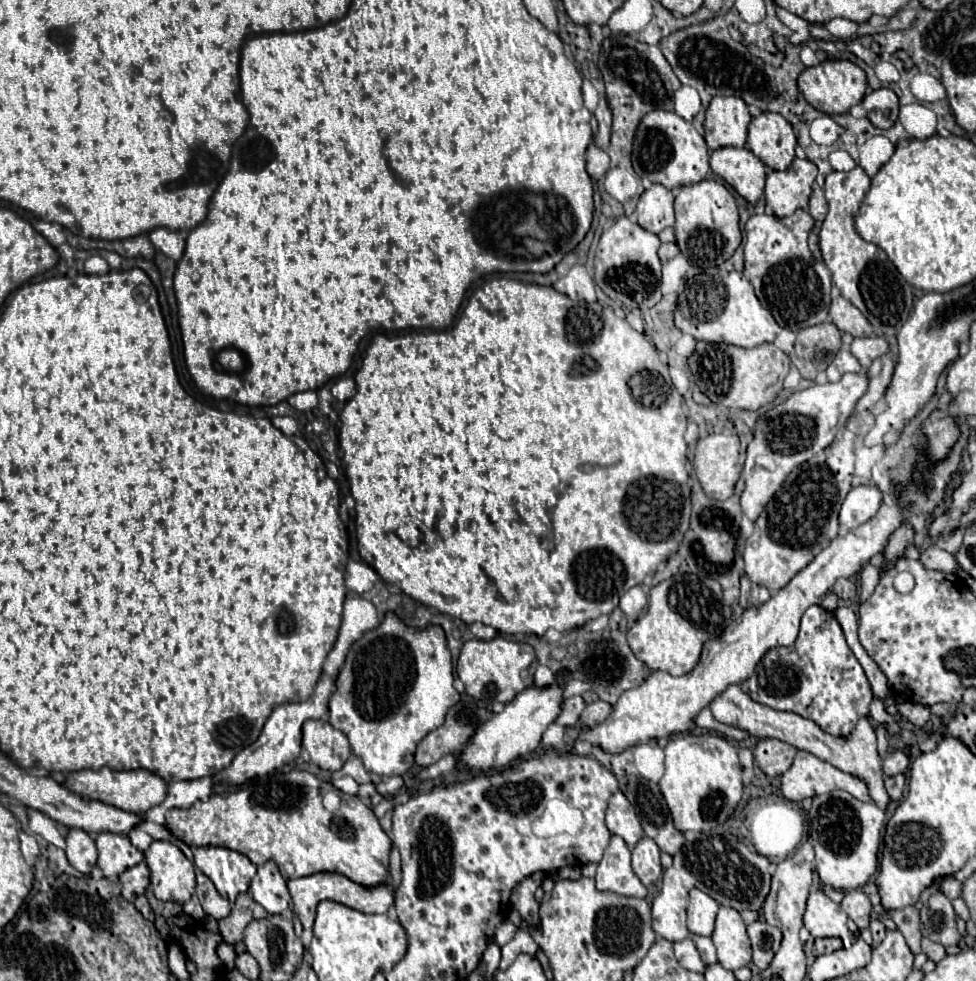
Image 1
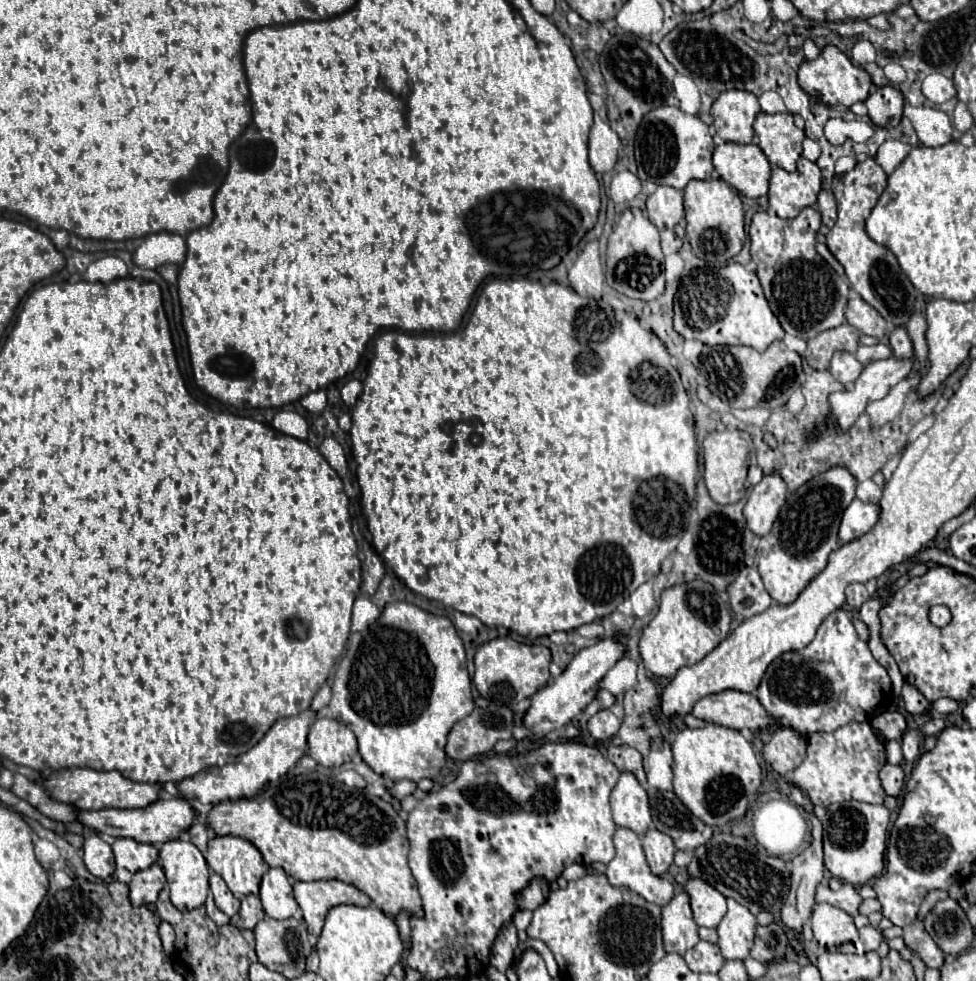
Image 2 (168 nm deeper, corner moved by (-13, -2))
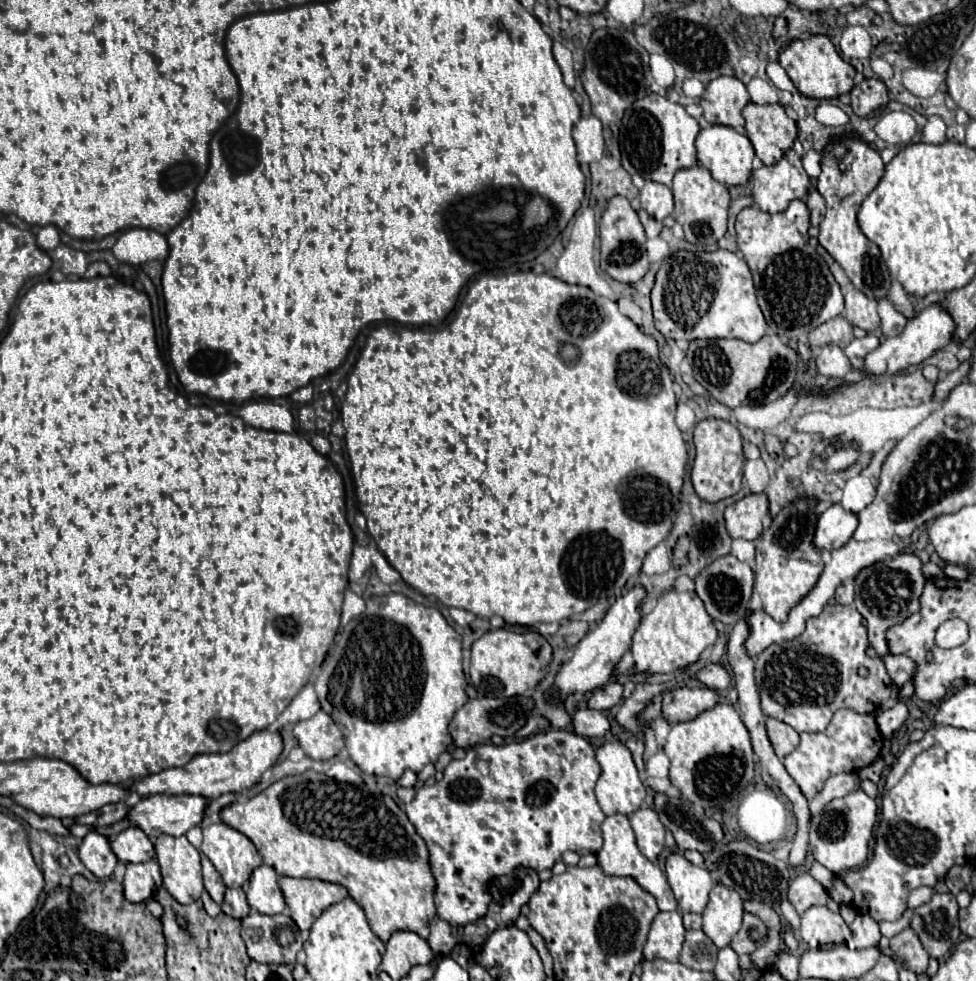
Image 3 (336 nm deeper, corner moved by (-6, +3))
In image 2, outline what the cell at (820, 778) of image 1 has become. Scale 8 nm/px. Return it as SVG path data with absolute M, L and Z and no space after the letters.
M849 722L835 732L817 732L809 736L807 756L803 764L793 770L791 782L805 788L811 802L817 806L831 806L847 800L881 804L886 794L877 776L881 770L879 756L885 756L885 742L873 732L871 724Z

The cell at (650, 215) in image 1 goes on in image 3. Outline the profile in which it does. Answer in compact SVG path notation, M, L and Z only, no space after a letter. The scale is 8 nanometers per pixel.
M646 181L646 185L640 189L640 203L642 209L658 221L662 221L674 211L674 199L670 187L656 181Z

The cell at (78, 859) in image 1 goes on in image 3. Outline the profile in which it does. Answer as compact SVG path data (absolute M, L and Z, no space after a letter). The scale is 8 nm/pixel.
M90 831L82 839L82 843L78 847L78 857L98 879L108 879L118 863L118 859L114 857L114 853L110 849L108 839L96 831Z

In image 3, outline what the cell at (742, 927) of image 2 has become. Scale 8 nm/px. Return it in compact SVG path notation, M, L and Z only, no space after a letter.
M714 885L708 907L702 913L704 933L714 941L716 947L728 947L732 937L742 925L742 899L734 889Z

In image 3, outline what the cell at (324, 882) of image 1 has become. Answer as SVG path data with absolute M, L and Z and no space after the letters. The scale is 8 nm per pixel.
M278 877L278 883L286 897L290 917L302 933L306 933L312 927L312 923L322 915L326 907L348 897L348 891L342 885L320 879Z

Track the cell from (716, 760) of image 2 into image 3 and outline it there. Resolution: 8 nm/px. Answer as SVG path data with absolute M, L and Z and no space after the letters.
M720 703L700 713L688 723L674 723L666 737L664 753L670 759L672 785L694 805L718 809L732 793L740 795L754 777L754 753L748 729L740 721L734 707Z

